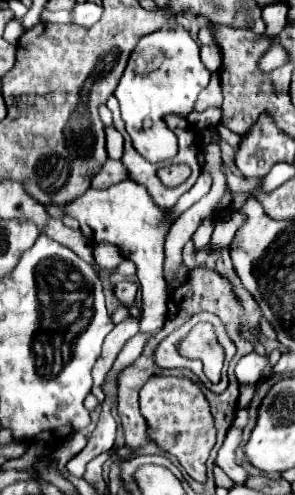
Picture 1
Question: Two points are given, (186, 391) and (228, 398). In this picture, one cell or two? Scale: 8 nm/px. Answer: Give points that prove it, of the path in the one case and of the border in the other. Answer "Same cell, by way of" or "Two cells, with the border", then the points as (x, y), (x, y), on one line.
Two cells, with the border (208, 400), (210, 406), (210, 413), (213, 415), (215, 428), (217, 431), (216, 444)

